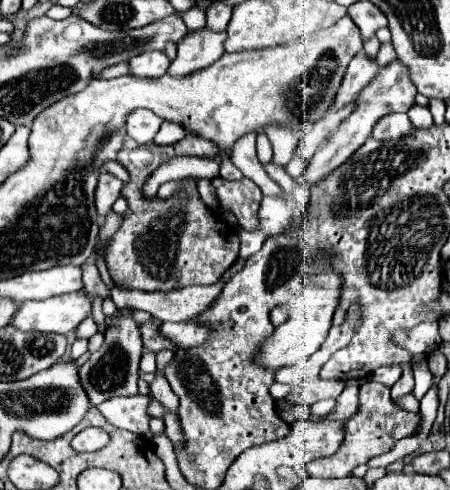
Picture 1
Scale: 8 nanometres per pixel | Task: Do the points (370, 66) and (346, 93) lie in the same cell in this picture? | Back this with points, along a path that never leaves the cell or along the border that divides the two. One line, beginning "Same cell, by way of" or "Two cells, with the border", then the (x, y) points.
Same cell, by way of (356, 81)

